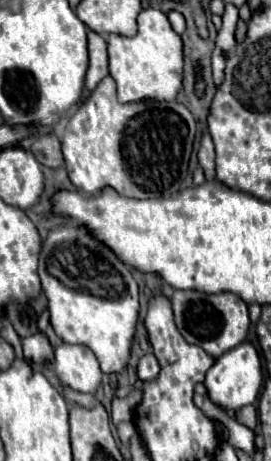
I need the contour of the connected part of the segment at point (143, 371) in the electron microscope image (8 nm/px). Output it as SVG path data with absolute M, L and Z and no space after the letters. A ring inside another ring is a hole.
M147 353L141 361L139 361L139 367L137 367L137 375L139 379L143 381L153 381L157 375L159 375L159 361L155 359L153 353Z

